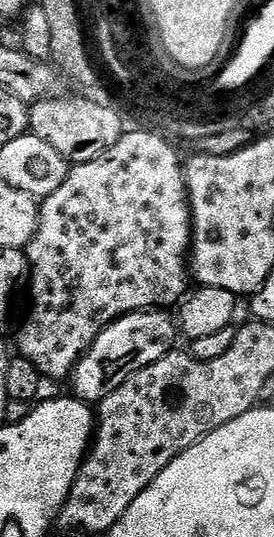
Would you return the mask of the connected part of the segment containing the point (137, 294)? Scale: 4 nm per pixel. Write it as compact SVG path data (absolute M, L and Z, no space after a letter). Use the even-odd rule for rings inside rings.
M129 130L109 151L102 153L94 161L69 166L66 181L62 181L62 185L58 185L58 189L54 189L54 193L50 193L50 197L46 197L40 203L38 229L26 248L30 272L26 291L28 287L32 304L28 307L28 316L25 317L24 324L16 331L16 347L23 358L34 361L34 365L45 380L67 380L76 367L76 362L88 351L88 346L96 340L98 333L118 317L128 315L132 311L175 308L190 290L192 209L188 202L188 186L184 180L184 163L176 156L175 149L167 143L169 140L163 134L153 131Z

